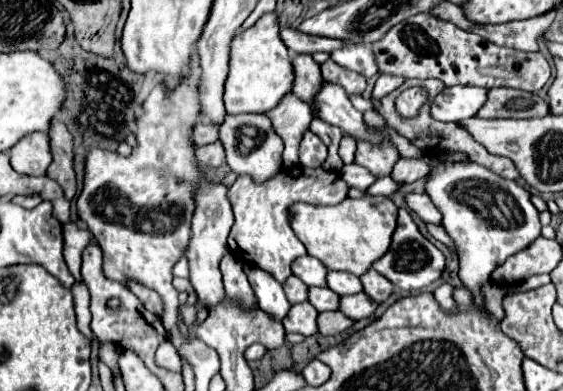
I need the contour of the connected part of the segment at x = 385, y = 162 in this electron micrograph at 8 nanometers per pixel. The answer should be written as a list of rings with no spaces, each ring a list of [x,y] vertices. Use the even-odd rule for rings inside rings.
[[[383,133],[383,137],[385,137],[383,145],[371,145],[365,141],[357,141],[355,163],[369,169],[375,177],[389,175],[395,161],[399,159],[399,151],[395,149],[395,145],[389,141],[389,137],[385,133]]]

